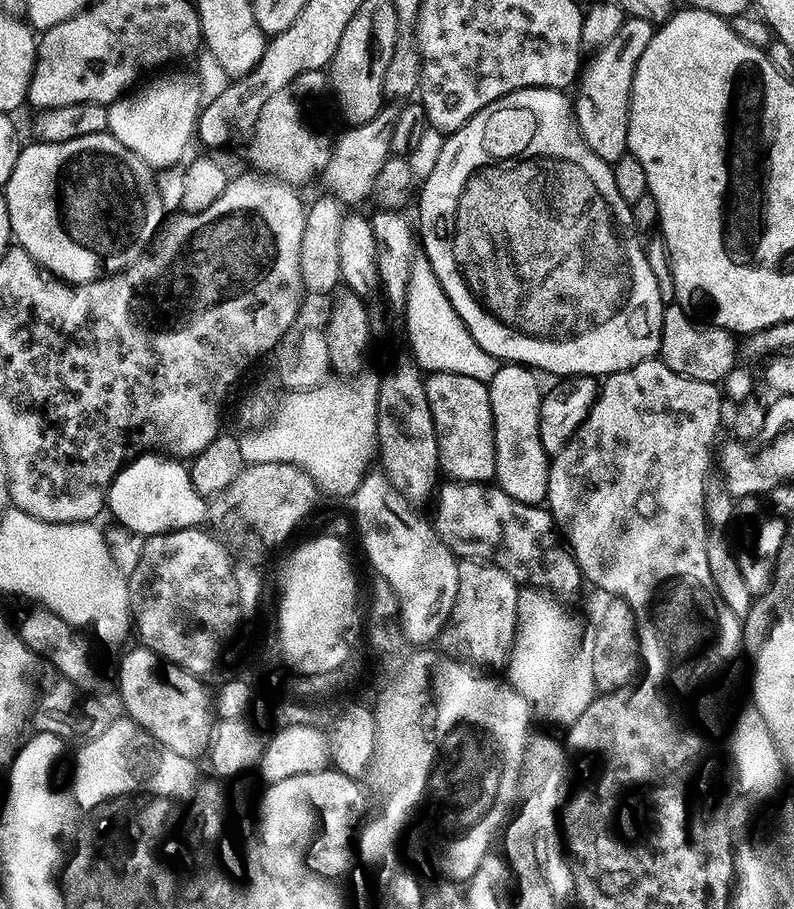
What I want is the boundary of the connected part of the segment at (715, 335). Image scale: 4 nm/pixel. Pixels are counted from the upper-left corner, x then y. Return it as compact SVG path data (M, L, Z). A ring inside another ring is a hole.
M672 302L665 307L659 357L666 366L684 377L721 383L737 365L739 355L737 337L735 333L728 332L725 328L715 326L709 326L708 329L698 328L688 320L688 316L689 313L679 303Z

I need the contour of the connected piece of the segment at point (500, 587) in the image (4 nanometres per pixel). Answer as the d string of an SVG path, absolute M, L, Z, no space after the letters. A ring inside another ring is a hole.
M464 558L458 563L458 594L454 598L454 610L440 631L439 647L449 656L484 670L503 669L512 657L512 647L516 641L516 619L518 618L518 594L521 585L517 584L506 570L488 563L487 560Z

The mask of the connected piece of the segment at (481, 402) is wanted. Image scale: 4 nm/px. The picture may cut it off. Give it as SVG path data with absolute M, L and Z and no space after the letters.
M433 372L425 379L424 389L434 418L441 473L453 481L471 484L495 481L494 422L487 383L463 374Z

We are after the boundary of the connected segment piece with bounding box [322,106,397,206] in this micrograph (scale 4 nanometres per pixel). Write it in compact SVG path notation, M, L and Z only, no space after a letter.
M391 107L381 108L378 115L370 118L370 122L345 127L345 132L335 137L332 153L322 173L322 181L328 187L325 189L345 206L360 204L374 193L378 170L382 170L382 162L386 162L392 152L390 134L394 134L397 109Z

